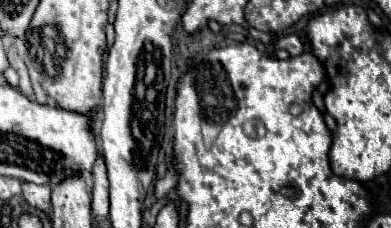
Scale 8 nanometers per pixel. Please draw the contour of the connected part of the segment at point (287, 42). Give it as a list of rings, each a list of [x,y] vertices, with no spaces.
[[[290,33],[290,35],[282,37],[282,39],[278,39],[272,47],[282,47],[282,49],[286,49],[292,57],[304,53],[304,43],[300,41],[300,37],[298,37],[296,33]]]

